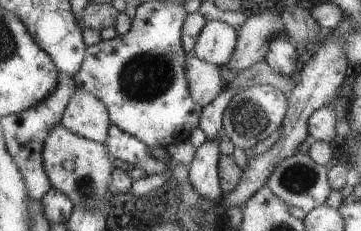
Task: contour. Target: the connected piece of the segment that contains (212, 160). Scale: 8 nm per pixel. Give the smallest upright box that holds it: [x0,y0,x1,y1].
[189,135,224,200]

